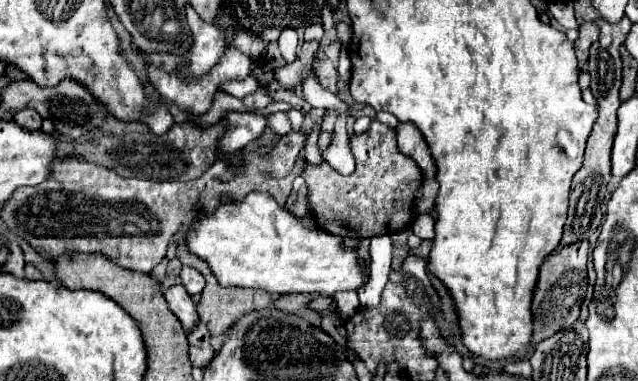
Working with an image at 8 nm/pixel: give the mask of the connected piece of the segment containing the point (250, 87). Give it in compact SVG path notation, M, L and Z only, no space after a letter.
M250 75L250 77L240 79L240 81L236 79L236 81L222 83L222 85L220 85L220 91L228 93L228 95L232 95L232 97L242 99L242 97L246 97L246 95L250 95L250 93L254 93L254 91L256 91L256 79Z

